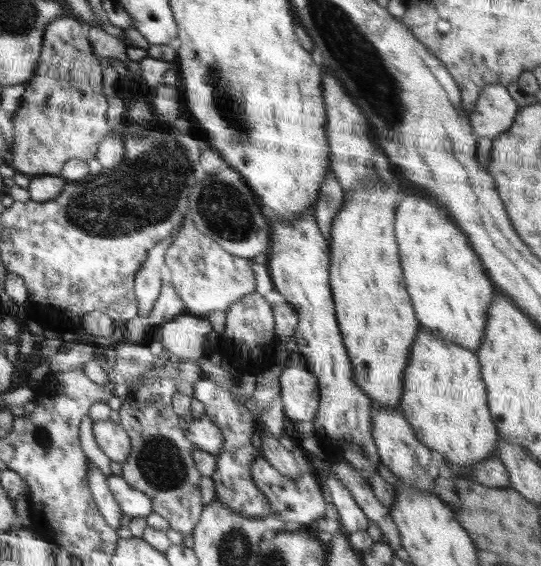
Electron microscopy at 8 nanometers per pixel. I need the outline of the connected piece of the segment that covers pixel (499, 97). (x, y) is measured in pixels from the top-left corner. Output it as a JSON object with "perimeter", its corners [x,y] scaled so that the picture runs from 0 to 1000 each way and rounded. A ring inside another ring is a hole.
{"perimeter":[[[906,148],[895,152],[876,196],[869,200],[872,239],[908,247],[932,235],[959,198],[961,189],[943,170],[937,152]]]}

